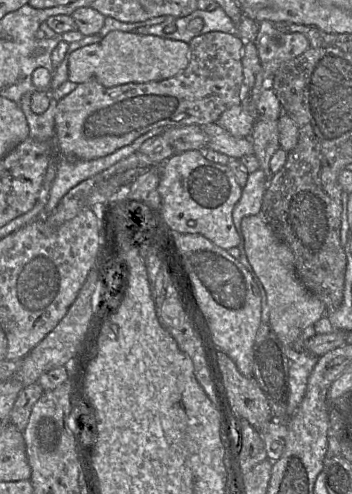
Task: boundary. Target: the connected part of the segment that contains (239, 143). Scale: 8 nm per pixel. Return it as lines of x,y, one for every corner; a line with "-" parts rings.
216,123
201,127
207,137
208,149
235,159
240,159
244,155
254,153
253,143
250,137
234,137

